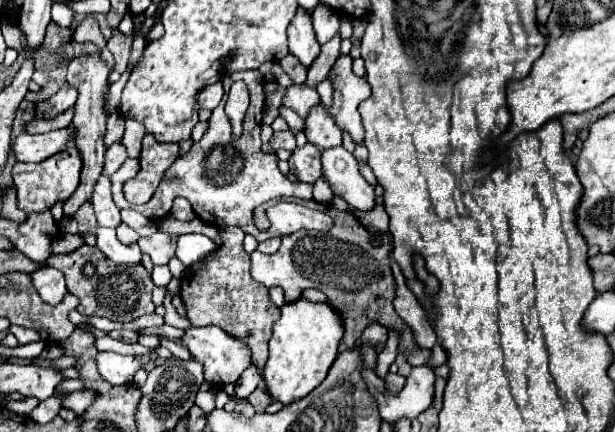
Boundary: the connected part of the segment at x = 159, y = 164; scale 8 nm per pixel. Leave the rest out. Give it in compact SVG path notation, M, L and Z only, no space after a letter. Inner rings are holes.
M153 135L143 137L143 147L141 147L141 171L137 177L125 183L125 199L133 205L143 205L151 199L151 195L157 189L157 183L161 183L165 171L173 165L173 161L179 157L177 155L179 145L175 143L159 143Z

